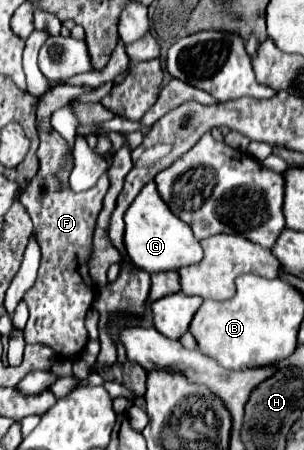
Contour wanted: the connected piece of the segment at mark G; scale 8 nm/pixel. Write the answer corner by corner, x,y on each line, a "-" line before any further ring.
154,180
141,188
137,198
125,212
125,248
131,262
149,274
179,270
183,266
191,266
203,260
203,248
199,240
193,236
191,226
183,224
183,220
179,220
167,208
167,204
161,200
157,192

